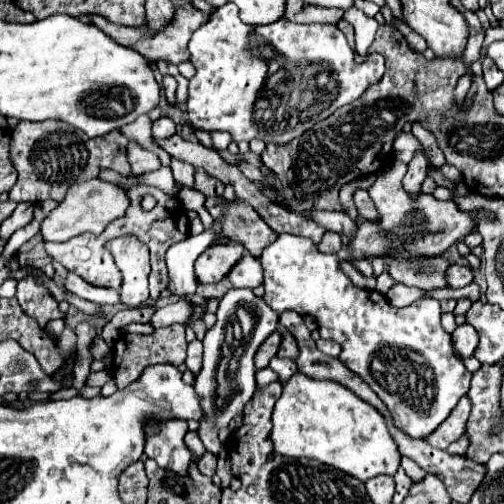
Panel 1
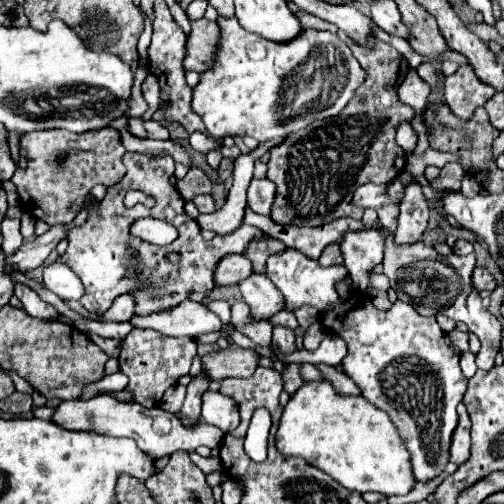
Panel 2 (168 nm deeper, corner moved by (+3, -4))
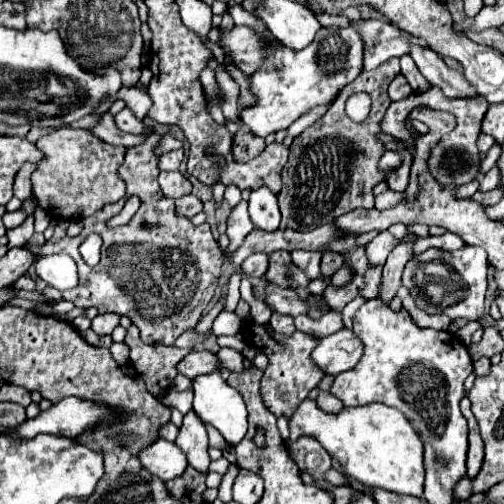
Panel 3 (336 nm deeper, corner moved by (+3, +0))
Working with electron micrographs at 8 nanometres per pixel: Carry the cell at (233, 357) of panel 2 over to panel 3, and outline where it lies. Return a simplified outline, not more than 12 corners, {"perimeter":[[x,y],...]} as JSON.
{"perimeter":[[192,350],[178,364],[178,372],[196,378],[216,370],[216,356]]}

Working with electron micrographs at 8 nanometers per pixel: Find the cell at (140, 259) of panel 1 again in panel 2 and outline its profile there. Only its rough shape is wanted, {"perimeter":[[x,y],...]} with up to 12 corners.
{"perimeter":[[132,292],[120,294],[104,312],[106,322],[128,322],[136,308]]}

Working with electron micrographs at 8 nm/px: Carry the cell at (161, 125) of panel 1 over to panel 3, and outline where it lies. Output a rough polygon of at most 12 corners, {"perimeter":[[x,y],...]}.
{"perimeter":[[128,108],[114,116],[122,132],[142,134],[144,122],[140,122]]}

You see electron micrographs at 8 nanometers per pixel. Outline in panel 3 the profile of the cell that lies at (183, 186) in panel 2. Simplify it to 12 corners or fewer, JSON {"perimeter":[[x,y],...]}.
{"perimeter":[[160,172],[164,196],[174,200],[192,192],[180,172]]}

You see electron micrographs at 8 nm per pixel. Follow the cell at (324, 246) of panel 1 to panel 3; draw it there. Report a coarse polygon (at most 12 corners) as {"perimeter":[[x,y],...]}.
{"perimeter":[[336,252],[322,254],[322,276],[328,280],[344,266]]}

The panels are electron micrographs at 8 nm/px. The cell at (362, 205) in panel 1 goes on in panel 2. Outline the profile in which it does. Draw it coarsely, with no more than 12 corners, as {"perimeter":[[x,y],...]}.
{"perimeter":[[384,232],[384,274],[398,300],[424,316],[466,322],[480,370],[494,366],[502,324],[470,276],[476,256],[396,248]]}

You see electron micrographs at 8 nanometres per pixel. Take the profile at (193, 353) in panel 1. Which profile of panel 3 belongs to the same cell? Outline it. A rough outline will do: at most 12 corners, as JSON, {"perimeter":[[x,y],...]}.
{"perimeter":[[194,412],[184,416],[176,444],[192,468],[208,474],[208,434]]}

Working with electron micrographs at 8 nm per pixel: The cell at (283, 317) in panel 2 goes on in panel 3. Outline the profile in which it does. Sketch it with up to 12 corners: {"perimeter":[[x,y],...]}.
{"perimeter":[[334,310],[316,318],[296,316],[296,330],[322,340],[342,328]]}

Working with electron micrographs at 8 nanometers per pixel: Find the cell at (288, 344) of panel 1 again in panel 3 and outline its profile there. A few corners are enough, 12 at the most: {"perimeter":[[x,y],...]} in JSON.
{"perimeter":[[272,312],[270,326],[290,336],[296,328],[292,316]]}

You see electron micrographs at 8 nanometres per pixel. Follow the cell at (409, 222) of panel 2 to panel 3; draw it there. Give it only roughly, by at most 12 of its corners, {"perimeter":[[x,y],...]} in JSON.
{"perimeter":[[414,236],[392,250],[382,272],[382,304],[402,286],[402,270],[412,256]]}

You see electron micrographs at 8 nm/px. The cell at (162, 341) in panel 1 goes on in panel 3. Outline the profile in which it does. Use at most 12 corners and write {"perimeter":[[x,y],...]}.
{"perimeter":[[130,326],[124,342],[130,362],[158,396],[176,378],[176,364],[190,352],[150,346]]}

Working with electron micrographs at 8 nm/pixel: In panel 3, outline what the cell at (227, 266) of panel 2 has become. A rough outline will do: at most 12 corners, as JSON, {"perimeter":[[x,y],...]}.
{"perimeter":[[268,254],[248,256],[242,272],[252,278],[268,270]]}

